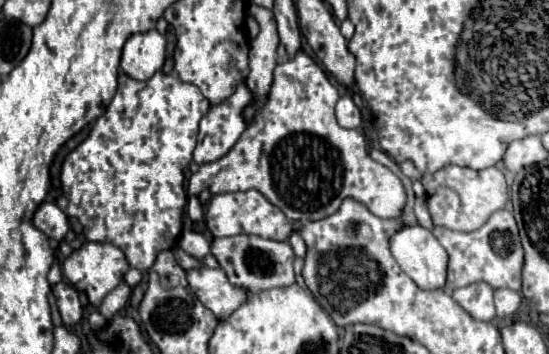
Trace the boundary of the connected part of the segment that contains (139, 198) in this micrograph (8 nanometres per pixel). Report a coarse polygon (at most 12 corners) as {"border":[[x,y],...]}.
{"border":[[118,77],[56,201],[148,271],[174,249],[210,103]]}

